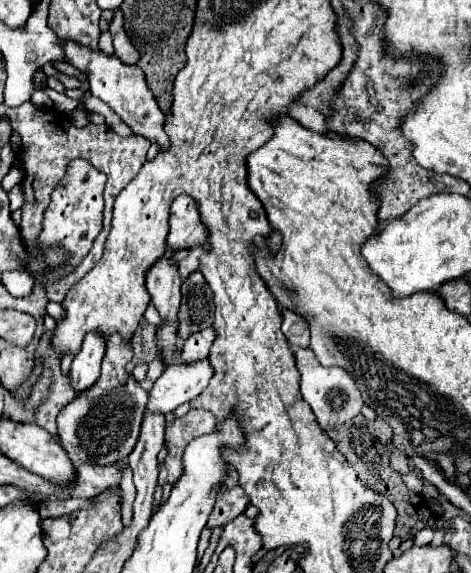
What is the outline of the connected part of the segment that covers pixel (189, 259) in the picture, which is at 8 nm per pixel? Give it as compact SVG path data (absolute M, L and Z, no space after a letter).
M209 242L201 244L201 246L195 246L195 248L189 248L189 250L179 250L175 252L175 260L179 264L179 276L185 280L191 272L195 272L199 268L199 256L203 252L209 250Z

